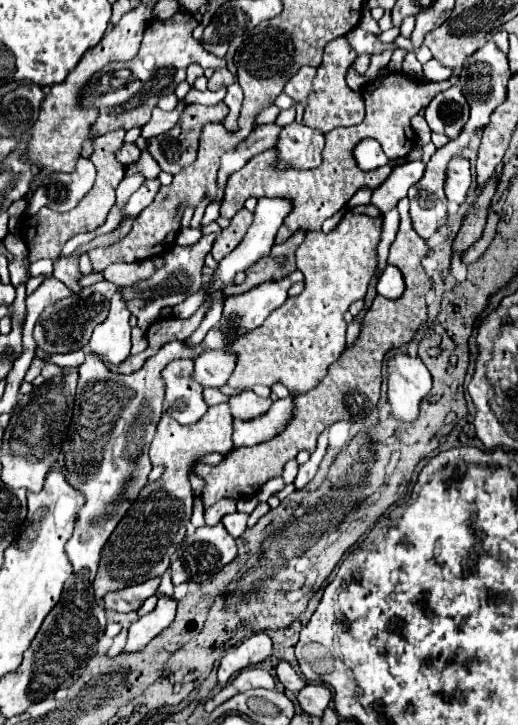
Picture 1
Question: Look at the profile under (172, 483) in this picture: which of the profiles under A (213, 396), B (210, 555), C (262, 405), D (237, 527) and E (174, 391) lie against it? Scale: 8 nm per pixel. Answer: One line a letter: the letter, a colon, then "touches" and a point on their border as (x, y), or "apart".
A: touches (218, 403)
B: touches (175, 550)
C: touches (230, 410)
D: apart
E: touches (182, 423)

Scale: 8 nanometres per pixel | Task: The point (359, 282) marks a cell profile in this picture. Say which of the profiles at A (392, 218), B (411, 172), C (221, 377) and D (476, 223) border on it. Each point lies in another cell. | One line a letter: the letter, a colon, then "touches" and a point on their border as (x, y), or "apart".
A: touches (379, 241)
B: touches (377, 209)
C: touches (234, 365)
D: apart

